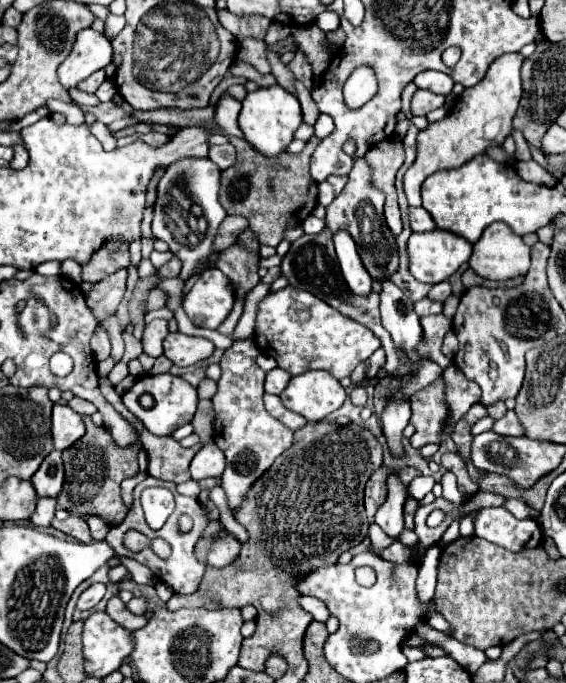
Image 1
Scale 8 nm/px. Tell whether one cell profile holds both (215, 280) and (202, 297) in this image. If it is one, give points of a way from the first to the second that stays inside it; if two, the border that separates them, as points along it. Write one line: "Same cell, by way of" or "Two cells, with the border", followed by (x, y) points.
Same cell, by way of (210, 289)

